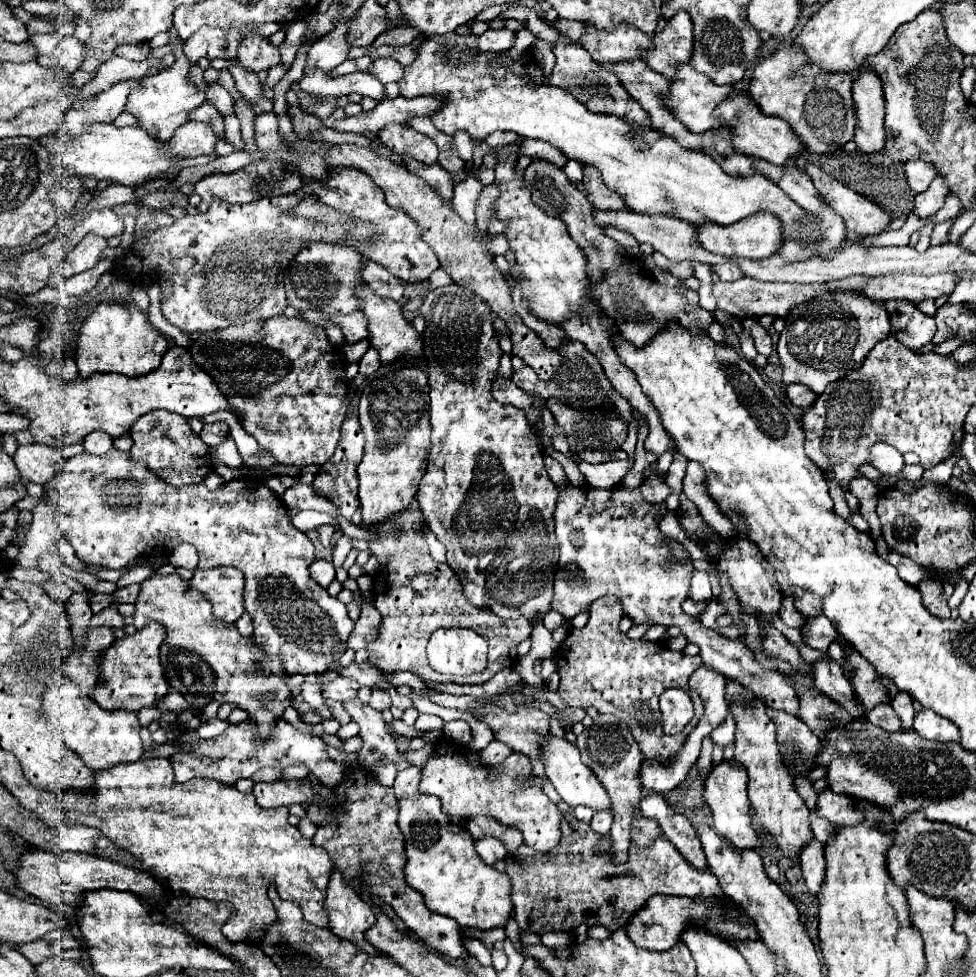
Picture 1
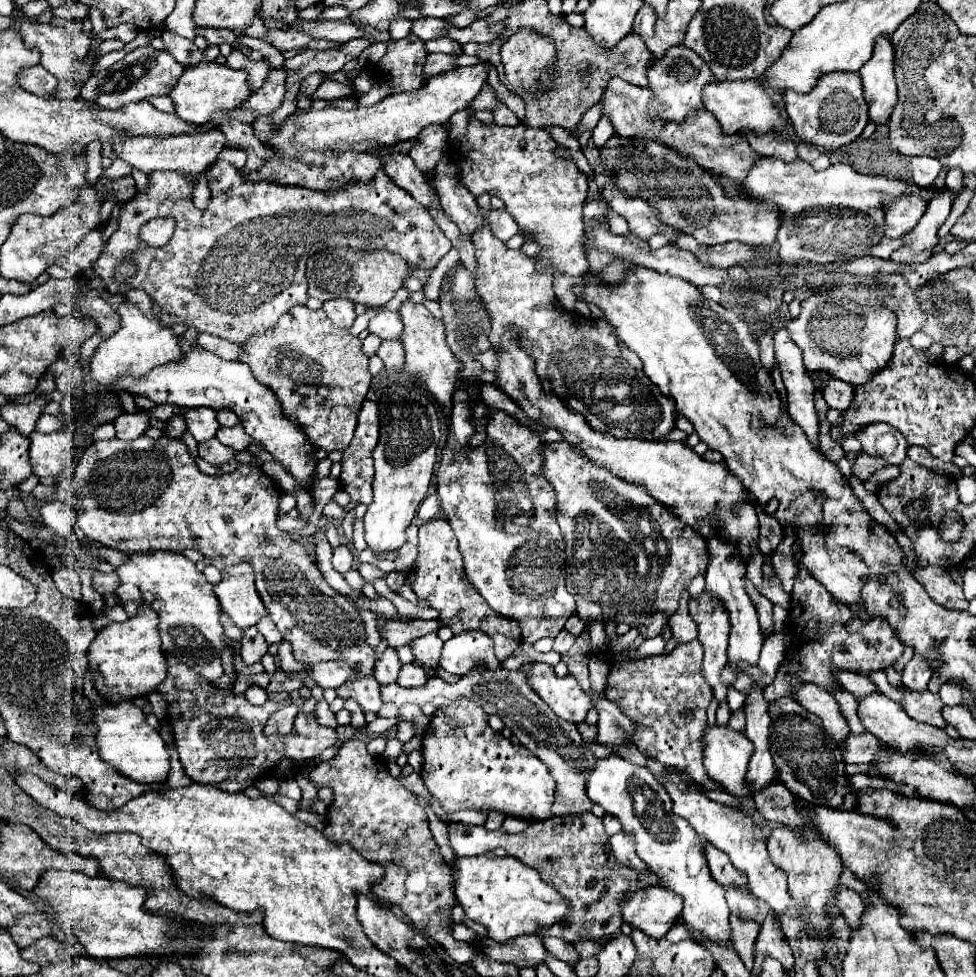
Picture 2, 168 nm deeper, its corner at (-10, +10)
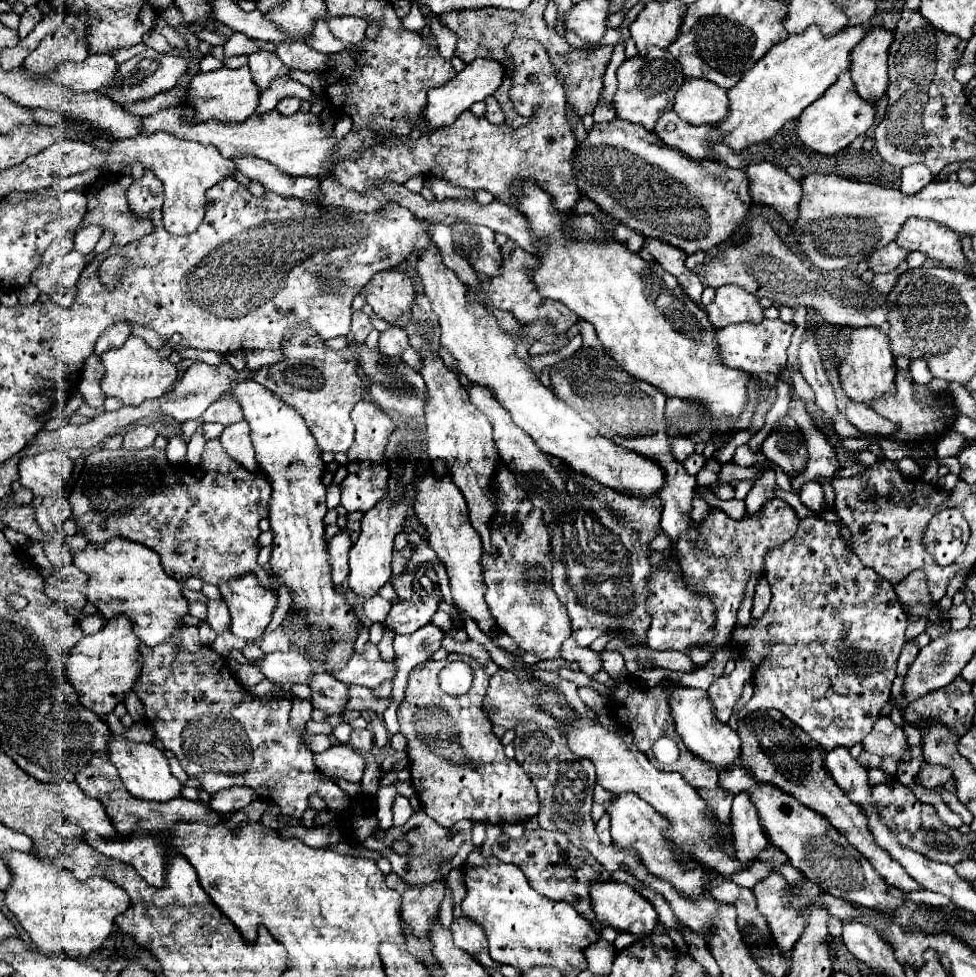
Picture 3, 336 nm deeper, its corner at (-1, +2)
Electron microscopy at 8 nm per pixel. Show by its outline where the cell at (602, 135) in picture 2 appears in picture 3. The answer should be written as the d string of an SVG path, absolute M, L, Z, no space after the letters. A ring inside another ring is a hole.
M600 94L600 100L598 100L598 106L594 108L594 122L610 122L616 118L616 112L614 112L614 106L610 102L604 100L604 96Z

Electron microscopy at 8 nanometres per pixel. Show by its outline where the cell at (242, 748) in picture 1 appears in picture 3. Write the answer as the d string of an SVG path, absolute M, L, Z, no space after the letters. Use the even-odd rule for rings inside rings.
M198 626L178 628L160 646L140 642L144 664L134 686L156 738L174 752L188 776L200 780L202 790L210 794L236 784L248 786L264 800L286 806L288 814L300 810L304 814L312 794L324 798L330 810L346 810L348 794L316 768L312 750L288 724L290 698L270 700L248 694L224 658L218 658L214 650L198 654L195 646L206 646L198 638ZM202 654L206 658L200 658Z

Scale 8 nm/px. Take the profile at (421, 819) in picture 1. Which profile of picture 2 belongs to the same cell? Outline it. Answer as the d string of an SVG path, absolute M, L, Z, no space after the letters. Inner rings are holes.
M487 852L479 856L455 856L449 864L453 868L453 892L457 896L457 902L463 906L467 918L483 924L489 930L489 938L497 942L507 942L521 934L535 934L537 926L551 926L559 922L567 912L567 902L539 878L539 872L535 872L531 866L525 866L513 856L499 858L493 852Z

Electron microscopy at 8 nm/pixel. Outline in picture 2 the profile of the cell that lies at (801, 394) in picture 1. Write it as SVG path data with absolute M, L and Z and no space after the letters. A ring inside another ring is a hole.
M829 378L829 380L823 380L819 390L821 390L829 408L835 408L835 410L847 410L849 408L851 398L853 398L853 386L851 384Z

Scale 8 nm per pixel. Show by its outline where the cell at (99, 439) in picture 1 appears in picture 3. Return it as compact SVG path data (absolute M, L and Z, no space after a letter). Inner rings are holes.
M136 426L124 434L124 448L132 448L132 450L150 448L156 436L158 432L154 430L154 426Z

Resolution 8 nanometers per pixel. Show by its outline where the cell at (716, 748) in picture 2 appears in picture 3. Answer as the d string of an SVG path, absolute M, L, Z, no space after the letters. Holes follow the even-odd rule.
M676 684L670 692L670 714L676 724L676 734L684 740L686 748L698 756L700 760L714 764L716 768L726 768L734 764L740 758L740 736L724 722L720 722L714 714L712 700L706 690L688 688L682 684Z

